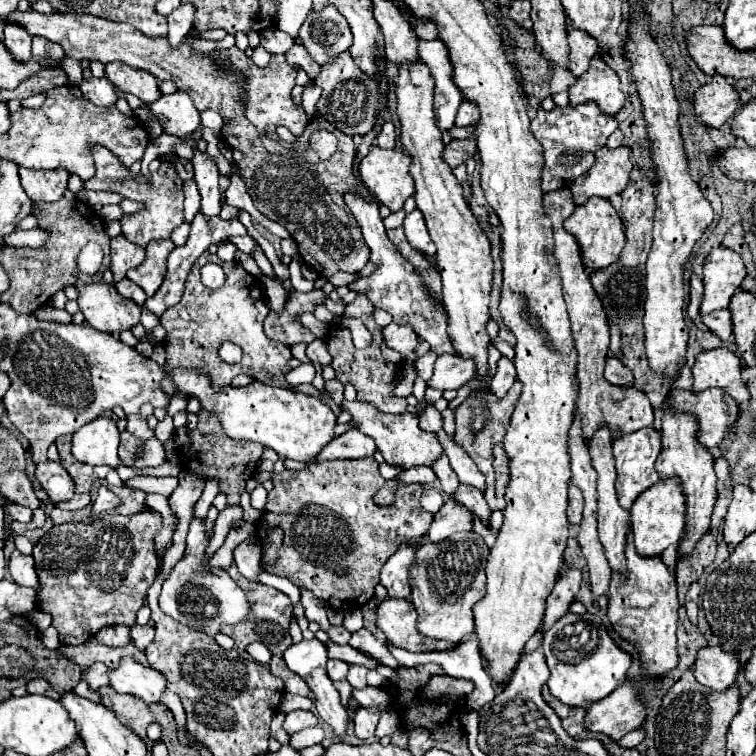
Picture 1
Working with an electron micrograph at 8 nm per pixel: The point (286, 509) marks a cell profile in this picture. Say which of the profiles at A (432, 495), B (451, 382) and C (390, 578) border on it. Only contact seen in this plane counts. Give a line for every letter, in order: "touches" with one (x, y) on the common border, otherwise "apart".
A: touches (422, 507)
B: apart
C: touches (392, 554)

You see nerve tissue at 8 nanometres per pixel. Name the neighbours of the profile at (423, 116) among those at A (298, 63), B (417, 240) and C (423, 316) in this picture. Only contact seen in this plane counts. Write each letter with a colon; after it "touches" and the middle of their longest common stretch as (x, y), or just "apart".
A: apart
B: touches (427, 230)
C: touches (447, 326)

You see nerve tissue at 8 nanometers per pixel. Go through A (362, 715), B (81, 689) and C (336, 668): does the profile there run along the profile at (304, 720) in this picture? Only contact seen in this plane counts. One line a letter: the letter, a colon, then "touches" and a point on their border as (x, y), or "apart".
A: apart
B: apart
C: apart

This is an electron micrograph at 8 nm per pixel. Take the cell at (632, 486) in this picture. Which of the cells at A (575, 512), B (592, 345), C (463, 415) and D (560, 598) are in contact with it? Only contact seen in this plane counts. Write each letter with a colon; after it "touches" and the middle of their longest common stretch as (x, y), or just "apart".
A: apart
B: touches (632, 431)
C: apart
D: apart

